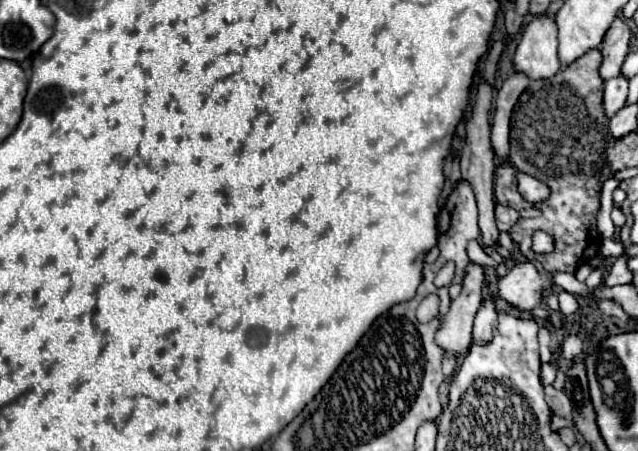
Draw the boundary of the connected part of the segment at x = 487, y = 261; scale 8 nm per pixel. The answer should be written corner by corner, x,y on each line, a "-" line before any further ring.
473,239
473,241
469,241
469,245
467,245
467,255
469,255
469,259
473,261
473,263
479,263
479,265
489,265
489,267
497,267
497,263
493,261
493,258
485,253
485,249

